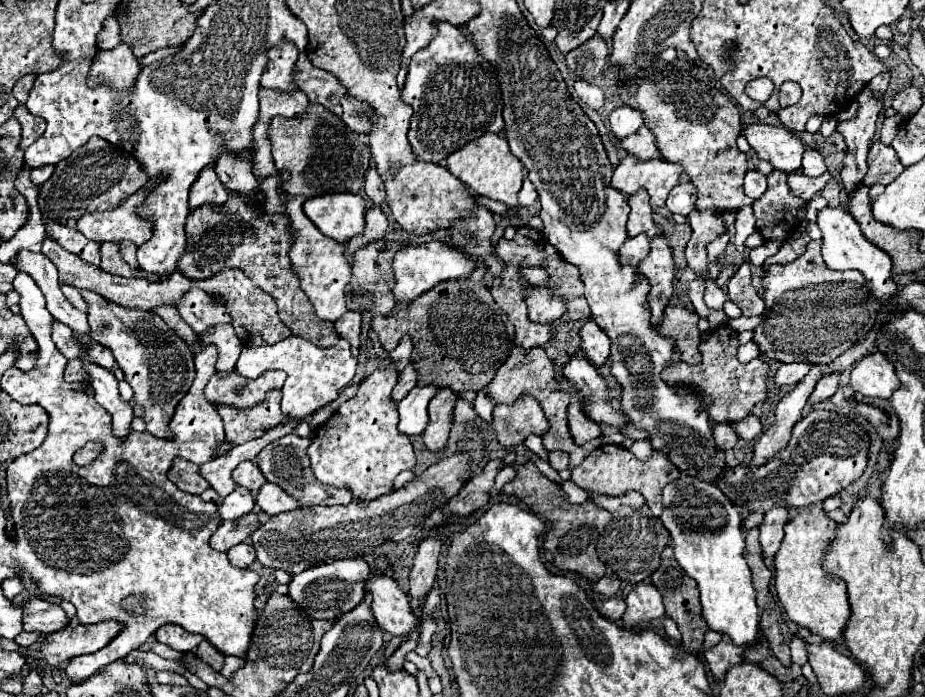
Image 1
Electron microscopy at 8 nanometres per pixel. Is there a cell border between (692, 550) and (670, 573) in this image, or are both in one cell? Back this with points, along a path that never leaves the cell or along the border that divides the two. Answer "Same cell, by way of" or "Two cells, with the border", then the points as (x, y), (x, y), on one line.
Two cells, with the border (672, 547), (675, 562), (698, 584), (699, 614), (702, 616), (703, 622), (709, 627), (709, 630)

